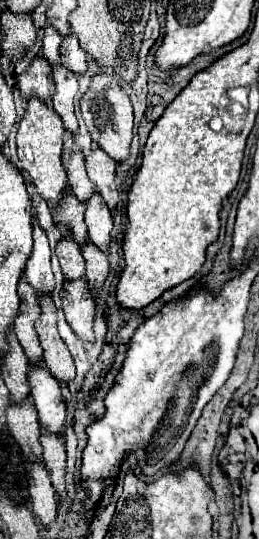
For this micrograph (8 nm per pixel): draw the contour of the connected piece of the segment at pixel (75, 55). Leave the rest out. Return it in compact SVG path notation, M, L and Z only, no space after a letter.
M67 36L61 44L61 64L69 68L73 74L85 74L87 72L87 58L85 52L79 46L77 36Z

